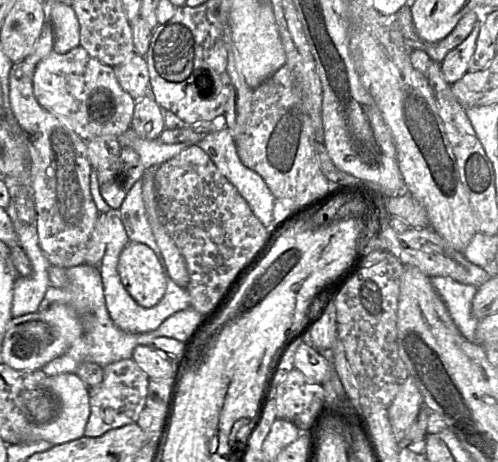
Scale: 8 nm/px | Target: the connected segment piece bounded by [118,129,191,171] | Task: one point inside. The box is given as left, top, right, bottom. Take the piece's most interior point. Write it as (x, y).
(152, 153)

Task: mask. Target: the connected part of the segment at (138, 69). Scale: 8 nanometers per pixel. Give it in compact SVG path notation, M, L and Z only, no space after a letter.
M135 53L113 68L120 87L135 101L149 93L149 72L143 56Z

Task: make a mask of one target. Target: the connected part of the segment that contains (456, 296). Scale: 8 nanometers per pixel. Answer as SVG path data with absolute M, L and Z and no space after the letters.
M430 277L431 283L445 302L454 323L470 342L476 342L476 328L479 320L471 314L472 300L478 287L462 284L450 277Z

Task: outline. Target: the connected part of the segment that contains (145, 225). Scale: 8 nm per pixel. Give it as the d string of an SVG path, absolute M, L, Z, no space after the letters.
M142 179L136 181L128 192L119 209L119 216L129 241L149 246L161 262L164 257L147 218L142 196Z

